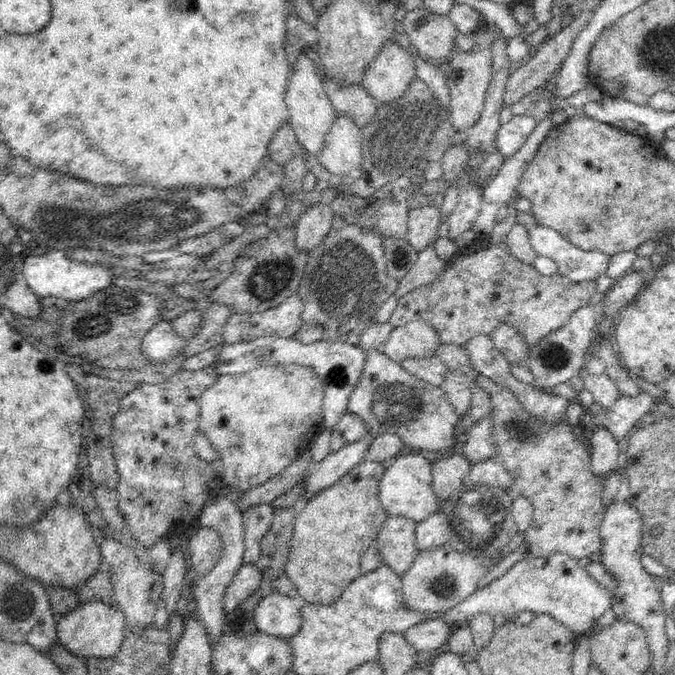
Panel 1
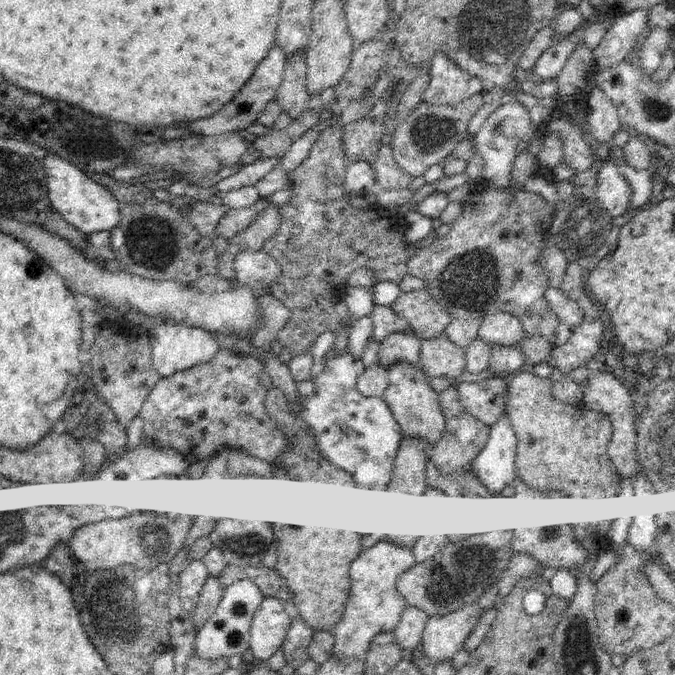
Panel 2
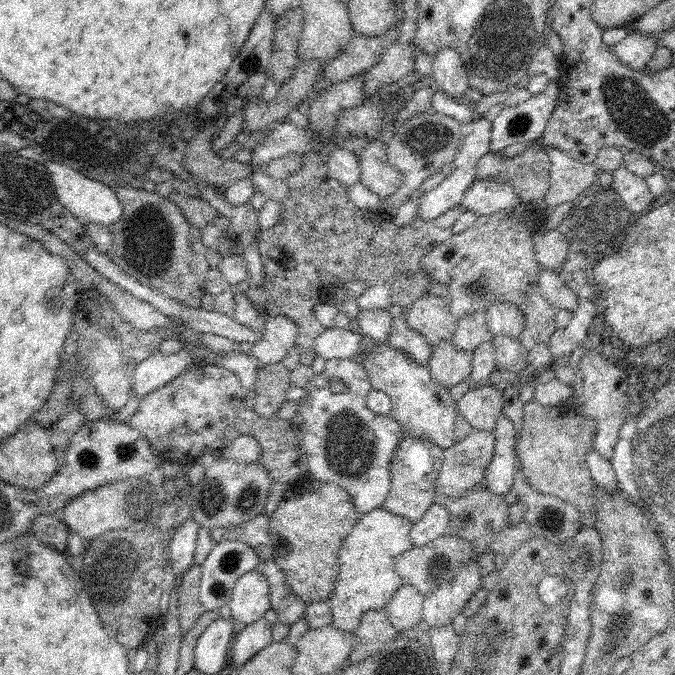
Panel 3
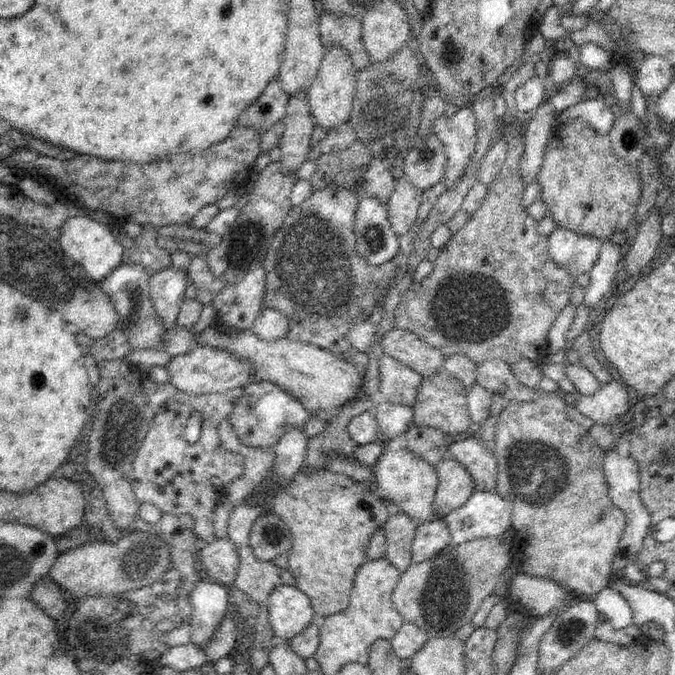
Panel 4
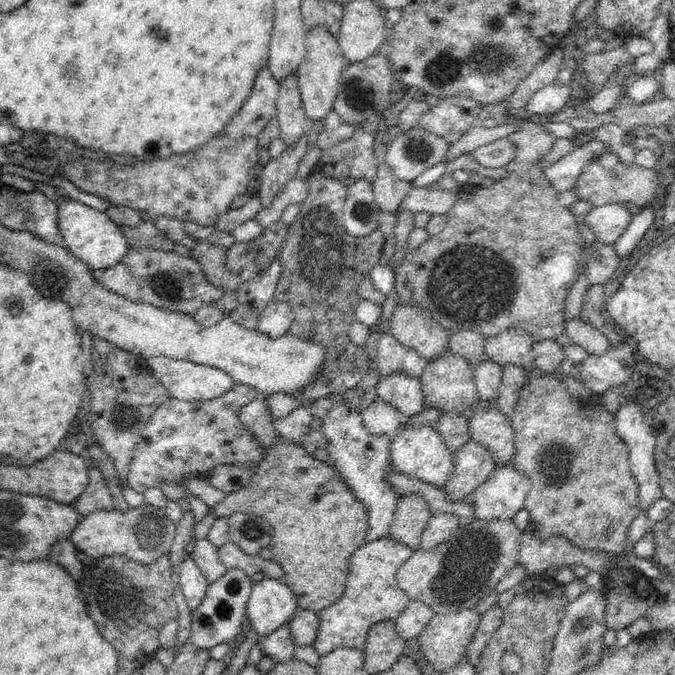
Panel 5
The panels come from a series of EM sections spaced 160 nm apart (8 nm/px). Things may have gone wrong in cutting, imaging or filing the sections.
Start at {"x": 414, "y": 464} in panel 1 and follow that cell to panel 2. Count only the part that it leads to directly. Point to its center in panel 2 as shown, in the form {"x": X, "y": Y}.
{"x": 414, "y": 401}

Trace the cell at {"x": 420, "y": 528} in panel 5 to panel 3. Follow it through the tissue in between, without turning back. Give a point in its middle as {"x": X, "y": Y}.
{"x": 415, "y": 467}

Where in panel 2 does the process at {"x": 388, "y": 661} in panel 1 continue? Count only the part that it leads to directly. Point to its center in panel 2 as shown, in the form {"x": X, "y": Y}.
{"x": 384, "y": 654}

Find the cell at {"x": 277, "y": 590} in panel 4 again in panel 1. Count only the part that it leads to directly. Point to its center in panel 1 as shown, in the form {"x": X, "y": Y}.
{"x": 276, "y": 615}

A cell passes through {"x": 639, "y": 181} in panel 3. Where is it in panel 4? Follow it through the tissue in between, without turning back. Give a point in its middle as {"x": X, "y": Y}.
{"x": 577, "y": 254}

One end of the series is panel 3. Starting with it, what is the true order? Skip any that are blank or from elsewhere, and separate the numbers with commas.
3, 2, 5, 4, 1

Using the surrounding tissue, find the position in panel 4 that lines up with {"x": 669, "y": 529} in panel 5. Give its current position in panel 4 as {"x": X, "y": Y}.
{"x": 657, "y": 537}

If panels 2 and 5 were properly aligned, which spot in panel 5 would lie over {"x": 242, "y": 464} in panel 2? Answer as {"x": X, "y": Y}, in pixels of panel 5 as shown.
{"x": 236, "y": 485}

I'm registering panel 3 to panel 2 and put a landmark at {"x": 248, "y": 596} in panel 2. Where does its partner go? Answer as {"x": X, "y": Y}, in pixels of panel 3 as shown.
{"x": 235, "y": 562}

